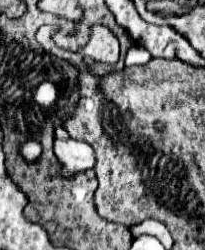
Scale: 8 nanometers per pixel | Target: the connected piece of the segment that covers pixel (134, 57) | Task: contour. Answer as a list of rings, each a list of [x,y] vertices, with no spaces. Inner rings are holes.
[[[132,45],[126,53],[126,65],[144,65],[150,59],[152,59],[150,53],[144,47],[138,47],[138,45]]]

